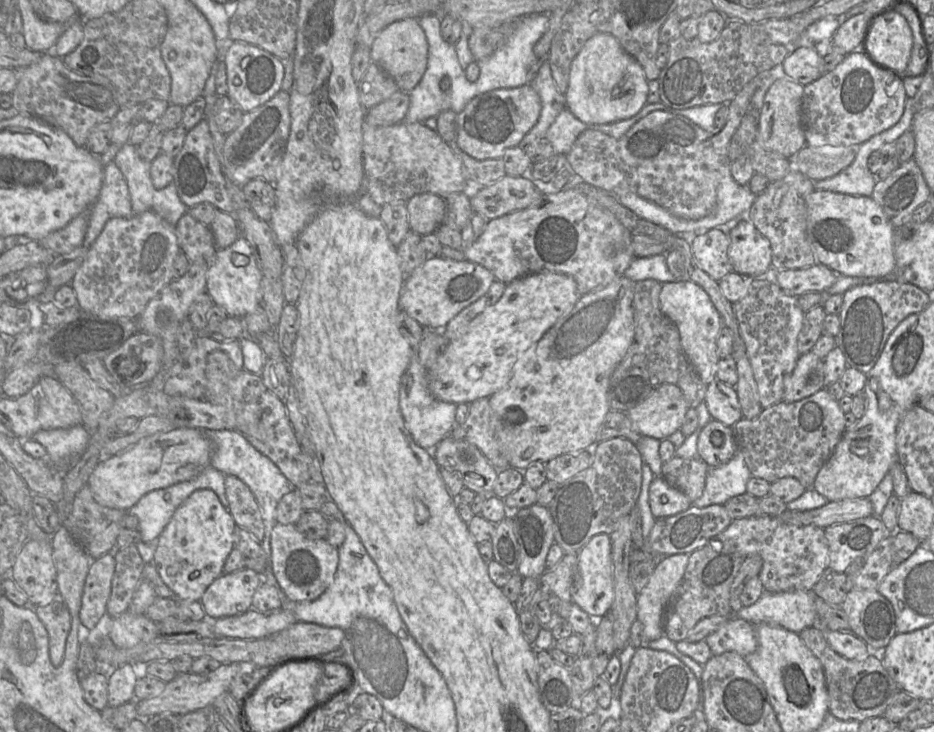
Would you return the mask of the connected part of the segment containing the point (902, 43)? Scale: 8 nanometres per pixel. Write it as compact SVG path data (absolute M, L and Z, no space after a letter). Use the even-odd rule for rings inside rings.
M889 9L875 17L868 26L865 41L878 61L898 71L906 70L913 40L910 26L899 12Z

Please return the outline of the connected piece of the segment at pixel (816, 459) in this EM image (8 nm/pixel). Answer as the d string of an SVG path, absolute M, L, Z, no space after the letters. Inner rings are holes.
M826 388L799 401L780 401L763 409L758 417L742 417L732 426L737 452L743 455L752 476L769 483L783 477L794 477L806 489L813 488L817 473L845 430L844 412Z

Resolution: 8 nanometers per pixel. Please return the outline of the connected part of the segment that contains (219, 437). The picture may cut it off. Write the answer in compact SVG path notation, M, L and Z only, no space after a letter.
M203 430L203 433L213 447L210 465L224 475L232 475L239 478L250 488L256 498L264 524L264 539L261 547L266 557L265 570L267 571L268 565L269 568L272 568L271 533L276 525L276 507L280 499L294 487L268 457L253 447L236 430Z

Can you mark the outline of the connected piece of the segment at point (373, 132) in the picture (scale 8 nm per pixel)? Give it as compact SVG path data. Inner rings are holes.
M363 121L363 170L367 193L381 207L406 203L420 193L433 193L444 200L447 195L466 191L469 182L460 158L449 144L423 122L398 122L389 126L372 126Z

